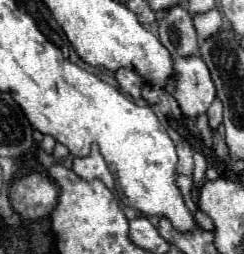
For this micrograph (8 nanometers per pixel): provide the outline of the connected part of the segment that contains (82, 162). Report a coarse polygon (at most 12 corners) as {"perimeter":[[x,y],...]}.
{"perimeter":[[97,149],[73,161],[73,171],[85,181],[101,179],[115,187],[113,173]]}

